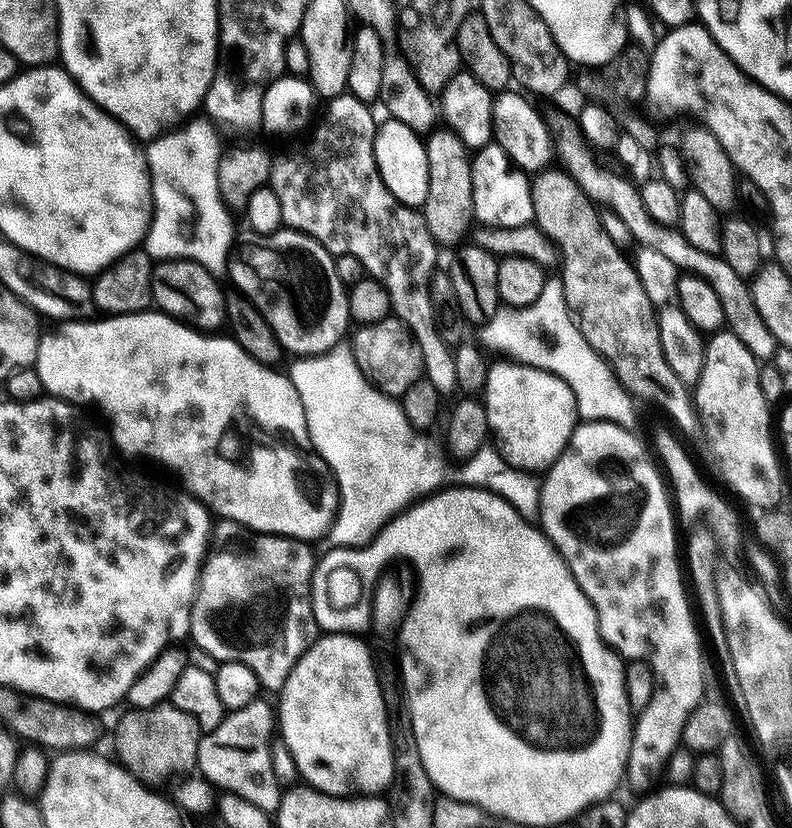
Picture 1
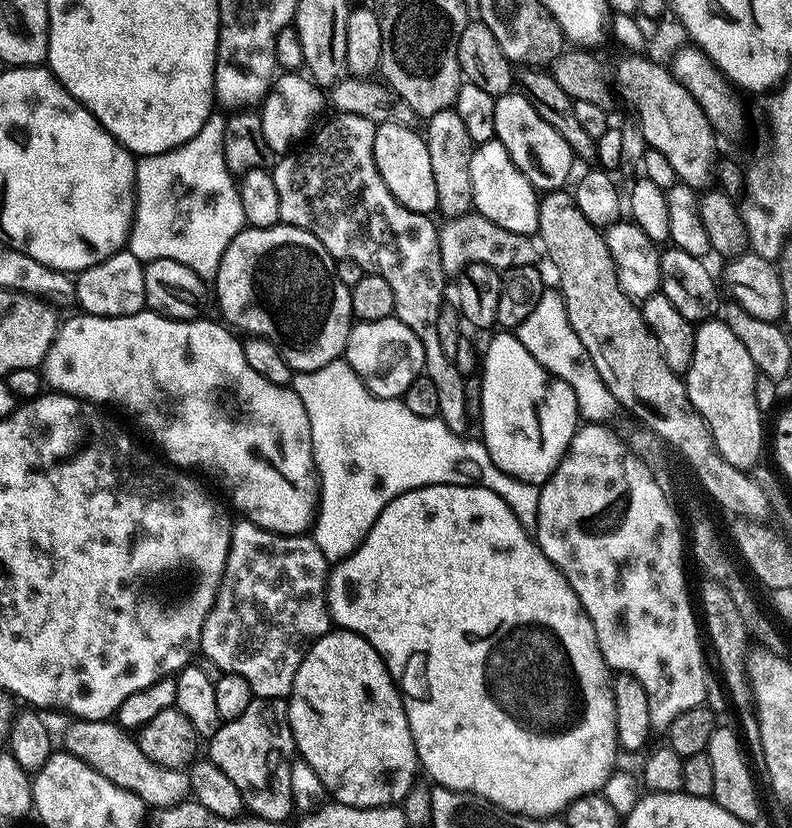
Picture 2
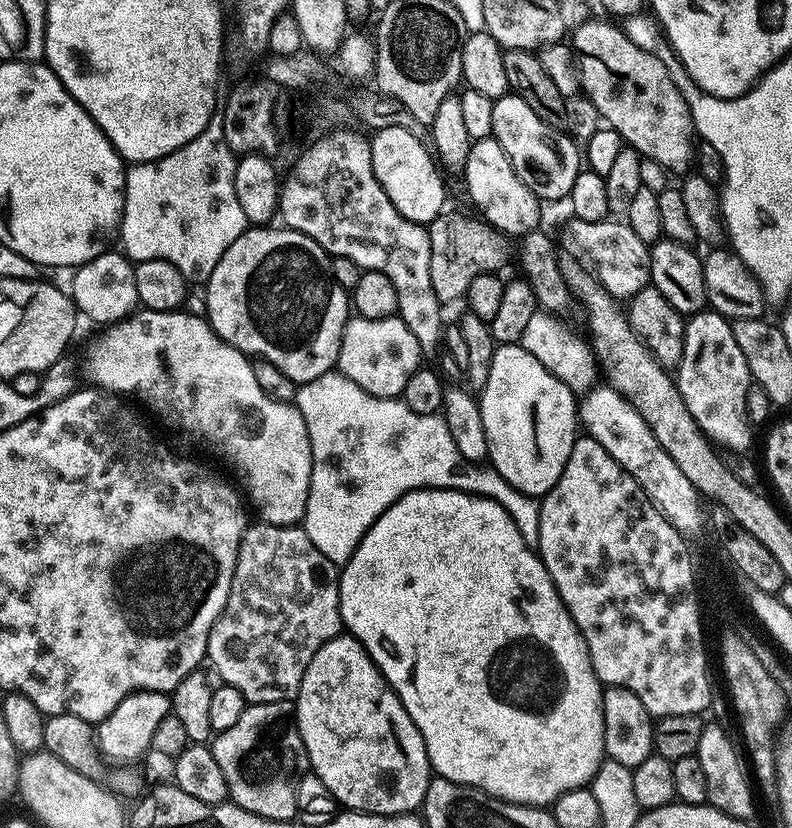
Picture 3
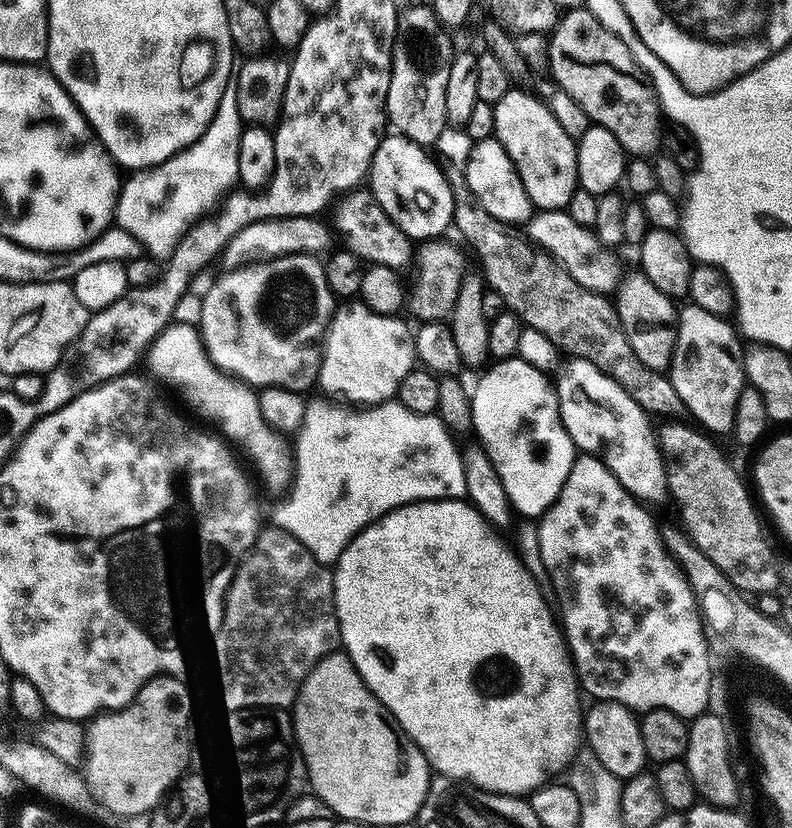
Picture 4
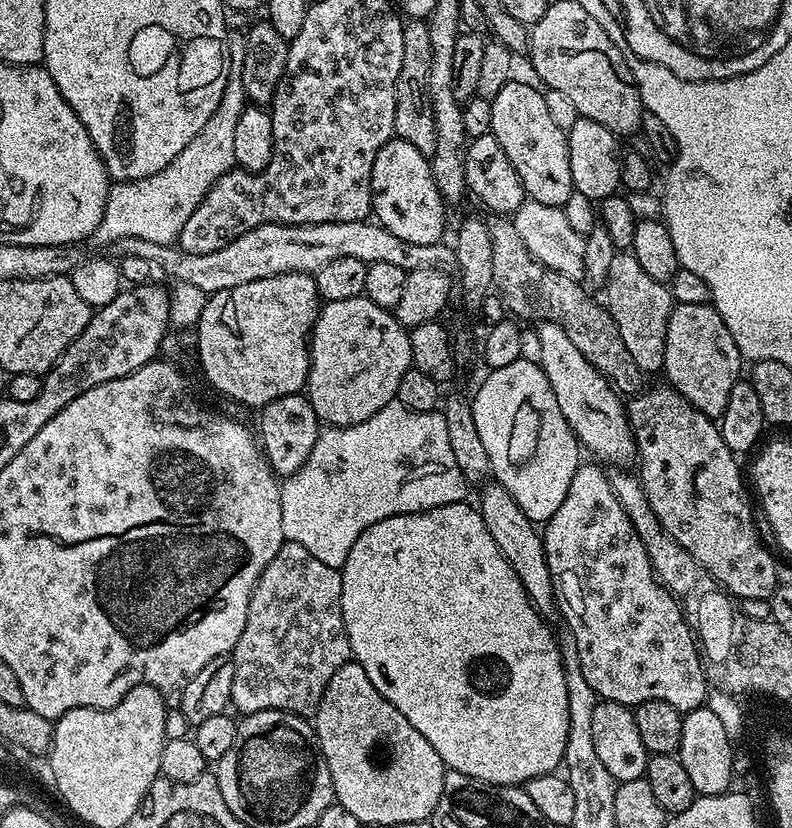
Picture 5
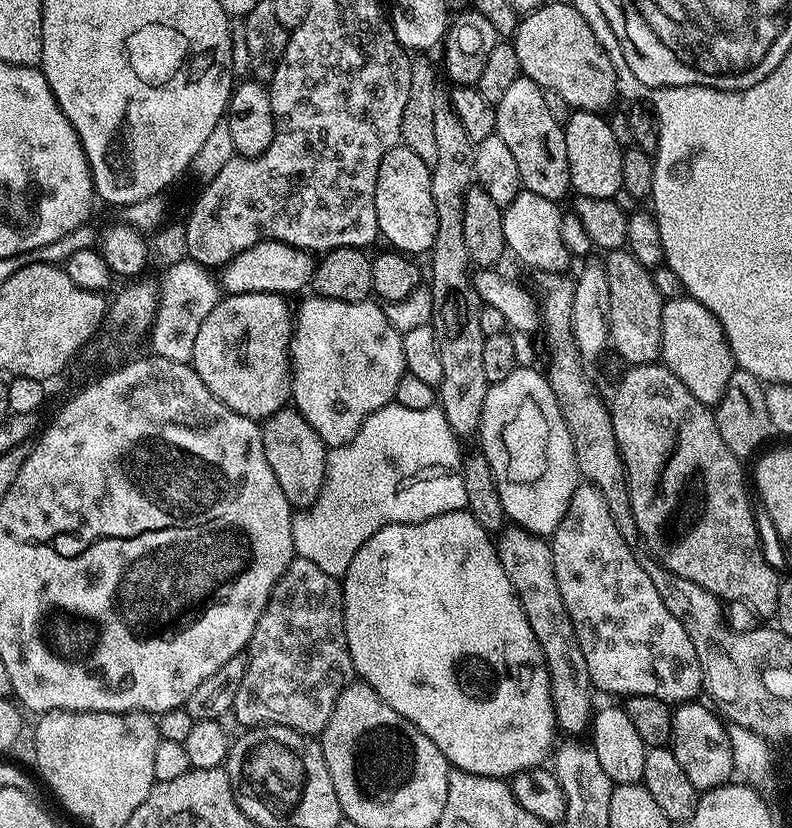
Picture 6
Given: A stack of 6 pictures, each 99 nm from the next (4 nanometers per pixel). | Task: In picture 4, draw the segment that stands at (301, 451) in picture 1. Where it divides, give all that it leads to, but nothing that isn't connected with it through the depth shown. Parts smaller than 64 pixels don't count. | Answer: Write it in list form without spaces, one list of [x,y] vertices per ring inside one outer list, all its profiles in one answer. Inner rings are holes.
[[[179,322],[169,324],[149,344],[147,360],[148,368],[153,372],[151,375],[157,381],[165,380],[170,387],[177,388],[181,398],[202,419],[220,427],[219,435],[225,441],[231,442],[237,449],[240,447],[252,459],[253,466],[260,471],[260,476],[270,491],[287,493],[293,487],[294,448],[289,437],[280,429],[272,427],[272,423],[262,414],[259,395],[249,385],[219,368],[209,358],[204,341],[193,325],[191,328],[190,325]]]

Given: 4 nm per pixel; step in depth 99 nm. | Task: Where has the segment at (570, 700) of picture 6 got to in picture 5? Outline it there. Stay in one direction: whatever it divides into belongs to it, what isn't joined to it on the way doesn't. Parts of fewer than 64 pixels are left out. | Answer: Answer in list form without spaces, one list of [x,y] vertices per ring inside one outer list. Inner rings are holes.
[[[488,482],[479,489],[479,492],[478,511],[482,522],[486,522],[486,530],[490,530],[490,538],[494,538],[506,562],[510,562],[514,574],[518,574],[536,611],[545,618],[552,618],[552,615],[555,617],[558,612],[558,601],[550,570],[546,566],[544,541],[537,525],[520,509],[518,502],[514,502],[512,495],[502,485]]]

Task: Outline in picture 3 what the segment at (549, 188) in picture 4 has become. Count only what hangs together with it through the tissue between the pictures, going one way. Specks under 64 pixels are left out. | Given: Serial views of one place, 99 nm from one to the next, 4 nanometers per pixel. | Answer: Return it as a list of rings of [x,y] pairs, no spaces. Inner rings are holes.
[[[509,94],[493,100],[494,126],[491,139],[506,150],[514,174],[530,186],[541,202],[563,201],[574,186],[574,178],[582,170],[582,152],[577,144],[557,125],[550,124],[532,109],[520,94]]]

